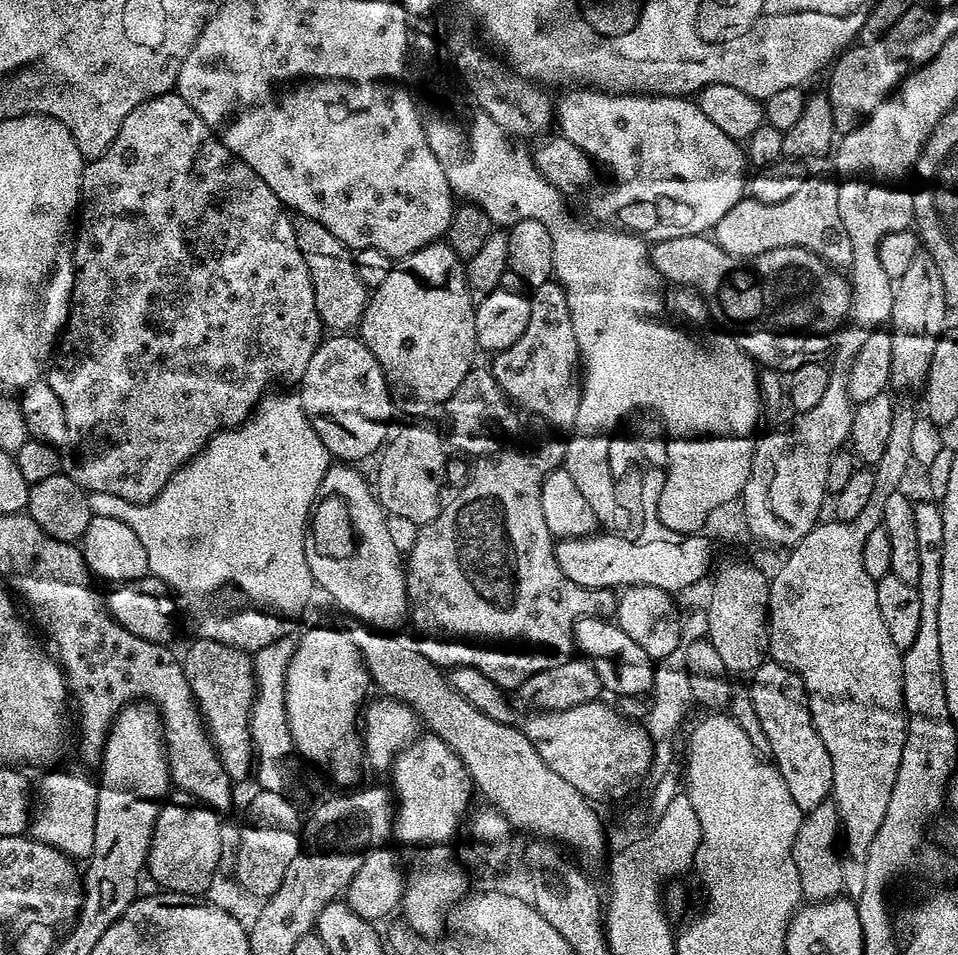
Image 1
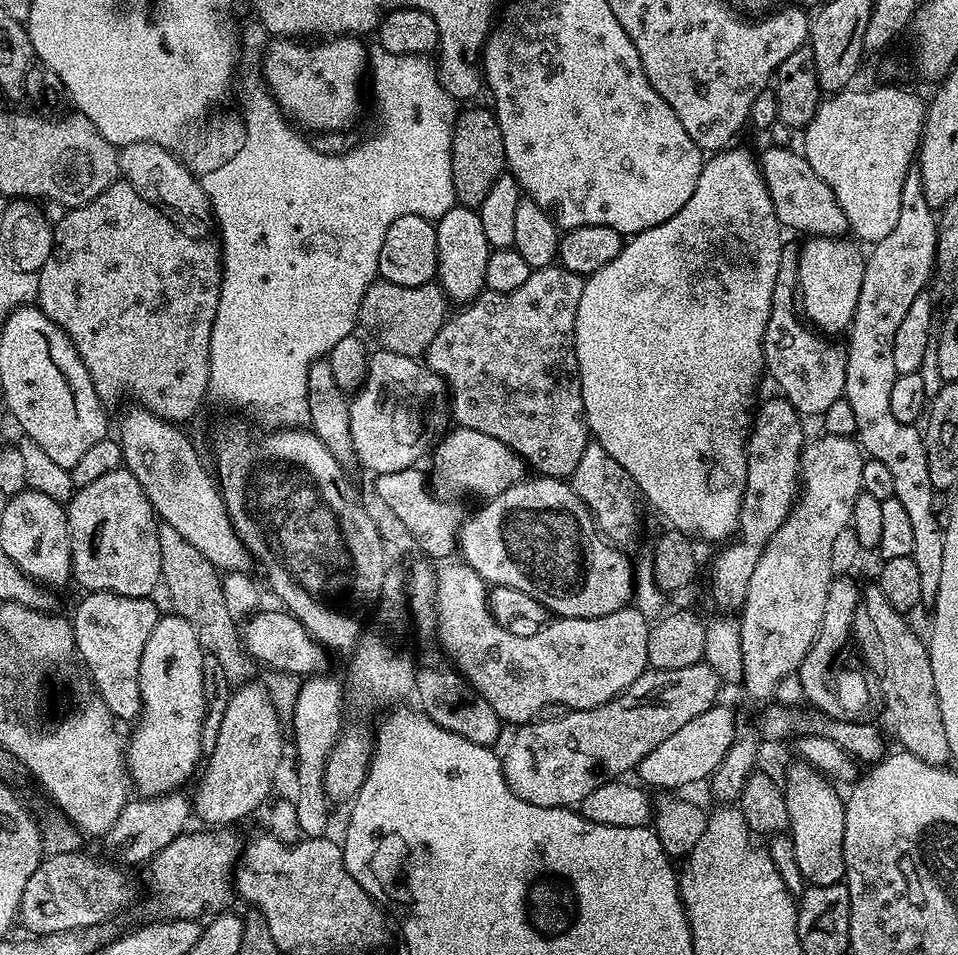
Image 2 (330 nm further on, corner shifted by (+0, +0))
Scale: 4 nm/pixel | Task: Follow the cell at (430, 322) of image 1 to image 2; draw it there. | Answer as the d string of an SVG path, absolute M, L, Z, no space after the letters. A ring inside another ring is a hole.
M457 206L435 221L436 226L436 274L444 293L458 304L470 302L483 291L486 262L491 249L482 230L479 211L475 208Z

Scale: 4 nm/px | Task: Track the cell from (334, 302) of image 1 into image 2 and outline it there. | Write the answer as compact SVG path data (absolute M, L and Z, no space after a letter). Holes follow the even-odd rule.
M375 279L366 290L360 306L358 324L361 329L372 332L379 347L386 352L403 356L423 357L434 334L442 330L450 315L450 300L439 283L422 286L398 286L389 280Z

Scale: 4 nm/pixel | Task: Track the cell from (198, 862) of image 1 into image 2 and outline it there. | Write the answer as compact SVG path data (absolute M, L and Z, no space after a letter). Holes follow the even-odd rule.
M243 683L229 695L226 714L222 714L222 726L218 729L218 742L214 745L214 750L207 753L206 763L199 775L200 786L194 795L194 812L208 823L205 825L232 826L235 820L246 819L271 794L272 787L276 784L276 775L284 760L286 732L285 729L284 732L280 729L282 716L272 704L272 693L263 683L256 683Z

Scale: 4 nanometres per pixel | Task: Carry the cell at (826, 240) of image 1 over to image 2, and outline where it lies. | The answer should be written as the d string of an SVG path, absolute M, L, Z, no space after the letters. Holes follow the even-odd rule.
M785 247L780 253L772 309L764 335L764 367L767 375L772 375L773 382L780 387L777 388L779 395L790 401L801 417L820 418L830 408L831 403L840 400L844 395L848 354L843 343L835 344L832 341L835 339L813 330L798 315L798 308L794 303L798 296L797 259L795 247Z

